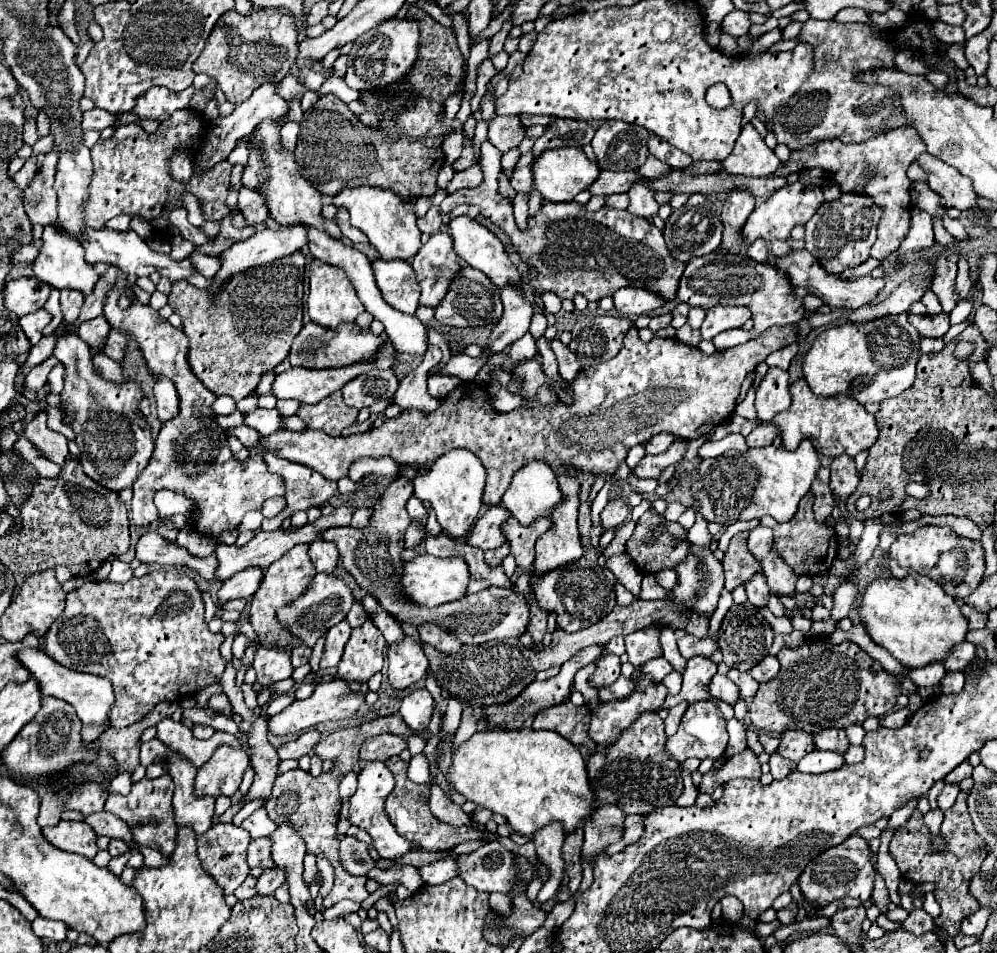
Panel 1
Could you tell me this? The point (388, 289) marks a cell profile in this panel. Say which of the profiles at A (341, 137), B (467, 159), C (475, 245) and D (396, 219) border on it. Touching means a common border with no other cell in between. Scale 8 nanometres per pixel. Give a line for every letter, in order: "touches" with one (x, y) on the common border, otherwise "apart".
A: apart
B: apart
C: apart
D: touches (395, 258)

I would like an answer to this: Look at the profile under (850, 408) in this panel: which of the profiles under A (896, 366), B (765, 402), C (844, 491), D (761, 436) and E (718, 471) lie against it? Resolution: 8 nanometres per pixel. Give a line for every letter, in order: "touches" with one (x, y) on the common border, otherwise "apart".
A: touches (831, 396)
B: touches (788, 407)
C: touches (844, 454)
D: touches (777, 427)
E: touches (799, 444)

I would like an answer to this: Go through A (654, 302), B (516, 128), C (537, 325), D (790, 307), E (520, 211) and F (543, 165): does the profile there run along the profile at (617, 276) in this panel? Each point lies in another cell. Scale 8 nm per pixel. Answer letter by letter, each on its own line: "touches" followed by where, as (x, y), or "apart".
A: touches (644, 288)
B: touches (494, 146)
C: apart
D: touches (679, 278)
E: touches (516, 221)
F: touches (556, 201)

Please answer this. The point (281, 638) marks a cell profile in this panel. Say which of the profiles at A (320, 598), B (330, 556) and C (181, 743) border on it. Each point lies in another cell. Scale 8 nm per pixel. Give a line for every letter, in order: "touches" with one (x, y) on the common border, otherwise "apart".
A: touches (286, 605)
B: touches (310, 559)
C: apart

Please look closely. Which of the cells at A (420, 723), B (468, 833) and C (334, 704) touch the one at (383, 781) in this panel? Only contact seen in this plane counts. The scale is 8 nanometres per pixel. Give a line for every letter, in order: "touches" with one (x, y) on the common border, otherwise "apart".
A: apart
B: touches (386, 813)
C: apart

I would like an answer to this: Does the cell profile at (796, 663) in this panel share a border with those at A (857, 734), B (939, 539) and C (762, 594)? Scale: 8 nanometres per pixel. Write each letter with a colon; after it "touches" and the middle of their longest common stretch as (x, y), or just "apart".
A: touches (852, 724)
B: apart
C: apart

